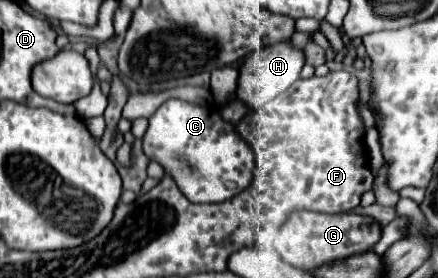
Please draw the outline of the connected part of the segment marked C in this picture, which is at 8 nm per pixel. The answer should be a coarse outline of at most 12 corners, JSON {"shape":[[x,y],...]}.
{"shape":[[163,102],[143,152],[187,200],[251,184],[255,154],[215,108]]}

